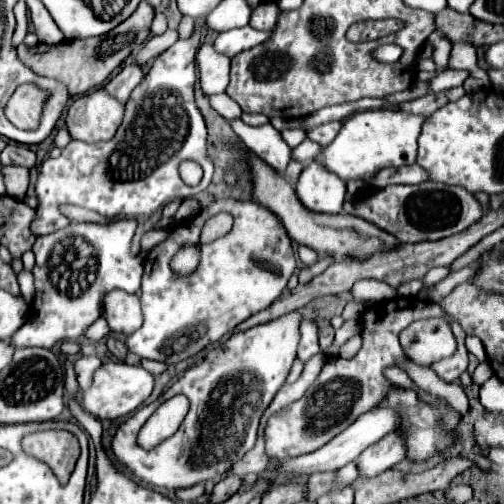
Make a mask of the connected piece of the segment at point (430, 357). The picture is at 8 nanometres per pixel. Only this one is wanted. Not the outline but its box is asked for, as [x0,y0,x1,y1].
[399,317,457,365]

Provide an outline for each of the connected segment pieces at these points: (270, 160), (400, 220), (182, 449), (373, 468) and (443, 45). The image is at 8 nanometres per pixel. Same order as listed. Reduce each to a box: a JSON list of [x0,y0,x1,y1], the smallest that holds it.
[[225,119,291,173],[343,181,485,243],[111,311,303,491],[357,433,405,477],[429,31,451,75]]

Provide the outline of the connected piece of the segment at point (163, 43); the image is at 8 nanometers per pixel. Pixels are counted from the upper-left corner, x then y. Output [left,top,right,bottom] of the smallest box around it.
[135,29,179,67]

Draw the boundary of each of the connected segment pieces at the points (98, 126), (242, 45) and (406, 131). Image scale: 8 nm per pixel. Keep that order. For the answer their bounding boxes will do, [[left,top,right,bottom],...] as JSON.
[[65,89,123,143],[215,25,273,57],[319,109,427,181]]

